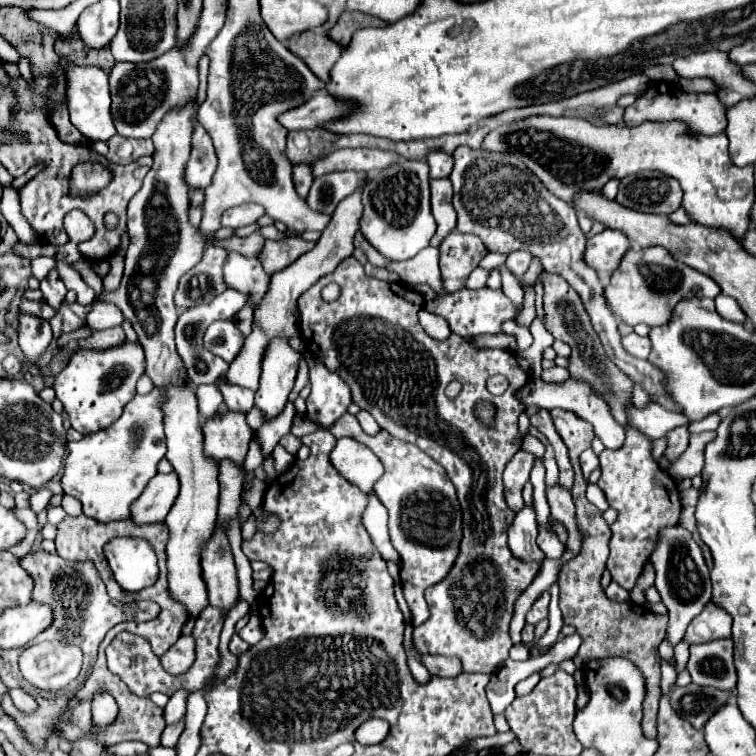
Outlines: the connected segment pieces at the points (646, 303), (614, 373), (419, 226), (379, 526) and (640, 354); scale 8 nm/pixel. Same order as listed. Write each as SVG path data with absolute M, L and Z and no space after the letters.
M650 246L644 250L628 250L624 260L620 262L618 270L612 274L610 284L604 288L606 302L610 310L626 324L648 324L648 326L662 326L672 316L674 306L692 296L706 296L716 298L720 294L720 286L708 278L706 274L676 262L668 250L662 246Z
M542 270L540 278L544 280L544 300L548 302L548 310L544 310L546 330L554 338L566 342L572 348L570 366L568 366L570 376L584 378L584 382L592 382L592 388L596 390L596 394L604 394L604 398L608 398L608 406L612 406L612 414L616 414L616 422L620 422L626 428L628 408L632 406L628 404L632 402L632 380L606 356L604 346L598 334L594 332L586 310L582 308L582 300L576 294L576 290L572 290L572 286L568 286L568 282L564 282L564 278L560 278L558 274L550 274Z
M400 160L380 170L368 180L364 194L364 216L360 230L364 238L388 260L408 260L428 246L436 232L436 222L430 212L430 178L424 160Z
M368 494L368 506L362 514L362 522L372 538L374 548L378 550L378 554L382 554L382 558L386 562L398 564L400 562L398 552L390 544L390 536L388 536L388 512L384 510L384 506L378 502L378 498L374 494Z
M634 332L622 338L622 346L630 354L634 354L636 358L648 358L648 354L650 354L650 340L648 338L642 338L642 336L634 334Z

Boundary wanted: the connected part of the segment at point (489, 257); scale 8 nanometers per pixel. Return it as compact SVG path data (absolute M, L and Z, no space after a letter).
M486 254L486 256L480 260L480 268L494 270L494 268L502 266L504 260L506 260L506 256L502 256L502 254Z

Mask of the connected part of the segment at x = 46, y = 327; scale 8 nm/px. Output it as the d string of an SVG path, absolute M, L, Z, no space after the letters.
M28 314L18 316L18 320L20 320L20 328L18 328L20 348L22 348L24 356L26 356L26 360L30 362L28 364L28 374L42 376L40 368L36 366L36 362L46 352L48 344L52 342L50 324L46 320L42 320L42 318L28 316Z

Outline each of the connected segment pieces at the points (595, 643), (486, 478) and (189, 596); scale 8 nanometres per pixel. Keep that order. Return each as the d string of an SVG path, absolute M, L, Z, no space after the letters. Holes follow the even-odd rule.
M554 408L552 412L552 420L556 426L556 432L560 434L560 438L564 440L568 454L570 454L570 462L574 466L574 486L572 486L572 498L576 504L576 526L582 534L582 548L580 554L576 558L572 558L568 564L562 566L560 574L558 574L558 586L560 586L560 610L564 616L564 624L570 624L576 628L576 632L582 636L582 644L577 654L572 658L579 669L586 666L586 662L590 660L600 660L600 658L612 658L612 656L620 656L620 658L628 658L630 662L634 662L644 678L646 678L646 700L644 700L644 720L642 720L642 728L644 734L648 738L656 738L656 714L658 714L658 692L660 692L660 654L658 654L658 646L660 642L666 638L666 628L668 628L668 616L660 616L654 614L650 610L630 604L630 602L612 602L606 598L606 594L600 588L600 576L606 570L606 560L608 560L608 542L610 542L610 528L602 518L602 512L592 506L586 496L586 482L582 478L582 470L580 470L580 462L578 456L580 452L584 452L586 448L590 448L590 442L594 438L594 430L588 422L584 422L582 418L576 418L576 414L568 412L568 410L560 410Z
M354 256L346 258L346 262L340 262L340 266L336 266L332 274L320 278L320 282L306 290L297 302L300 330L308 350L318 354L330 370L336 370L340 374L340 378L350 386L352 402L368 410L382 430L388 430L394 438L418 446L438 464L442 464L456 488L464 526L460 554L452 566L452 572L448 572L448 578L424 592L430 608L430 618L422 626L414 628L416 650L420 654L458 656L462 660L464 672L492 674L504 660L508 660L508 650L514 646L508 634L508 626L514 614L514 602L540 570L540 564L524 564L516 560L508 550L506 530L514 520L514 512L506 506L502 492L502 472L506 462L520 448L518 416L526 408L516 398L516 390L520 390L520 386L528 382L530 374L520 368L516 356L512 356L514 352L510 350L476 350L470 344L470 338L458 338L456 334L452 334L444 342L430 338L418 324L418 310L422 308L422 304L425 304L425 299L414 288L402 282L384 282L368 276L364 272L364 266ZM328 282L336 282L342 288L342 294L336 302L322 300L320 290ZM494 374L502 374L510 382L508 390L502 396L492 396L486 390L486 378ZM452 380L458 380L462 384L462 392L456 400L448 400L444 396L444 388ZM478 400L496 404L496 426L486 428L474 418L474 404Z
M190 102L180 110L172 110L158 124L152 140L156 146L154 166L144 178L144 186L128 204L128 234L130 246L126 252L126 266L122 284L116 292L102 292L106 302L116 304L124 318L128 318L138 334L138 342L146 352L146 376L160 388L166 396L162 402L164 410L164 432L168 442L166 458L174 466L180 478L180 494L168 512L164 524L168 526L168 544L166 544L166 566L168 566L168 592L174 600L182 602L190 618L208 606L206 584L202 578L202 546L212 538L216 530L216 512L218 512L218 462L204 454L204 434L198 416L196 390L192 380L184 372L184 364L176 352L174 344L174 326L178 320L174 308L174 292L178 280L194 268L208 240L198 226L192 226L188 220L190 208L190 190L184 186L184 166L190 154L190 136L194 130L192 116L196 114L196 104Z

